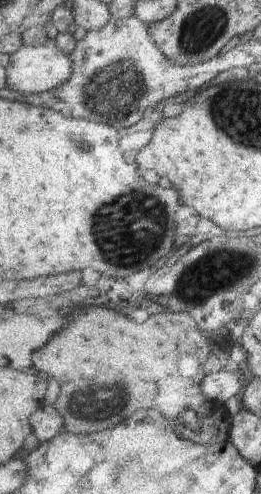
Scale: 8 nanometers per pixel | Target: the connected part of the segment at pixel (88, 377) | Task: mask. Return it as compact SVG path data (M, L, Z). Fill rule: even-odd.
M87 307L79 309L67 327L35 351L33 363L63 387L55 407L65 415L64 430L69 429L69 433L87 435L111 429L143 407L145 411L160 411L183 438L211 445L219 441L219 429L224 422L221 408L203 393L205 373L201 367L209 359L211 349L211 341L189 313L165 311L163 315L149 317L147 323L137 323L111 309ZM183 355L199 361L195 377L181 375L179 359ZM183 413L196 413L201 427L184 428L183 421L179 421Z

